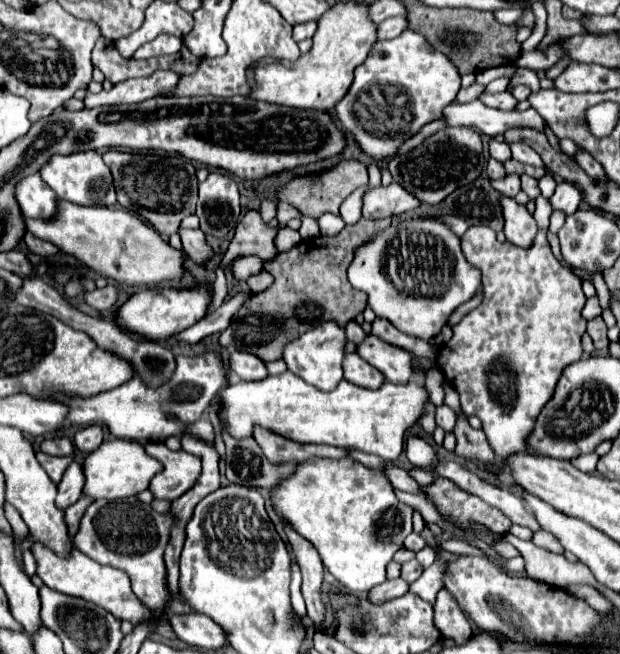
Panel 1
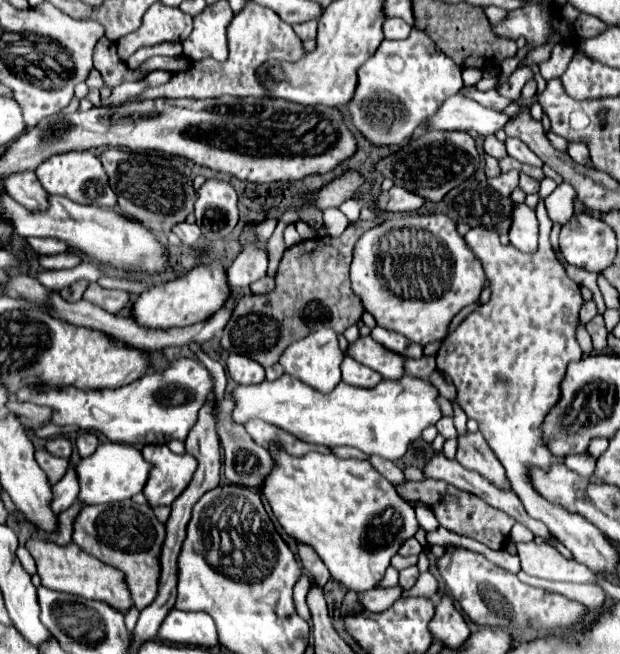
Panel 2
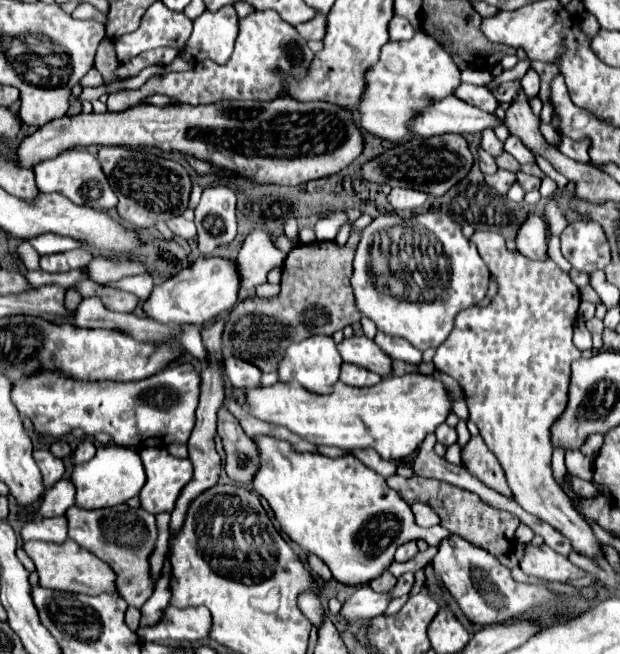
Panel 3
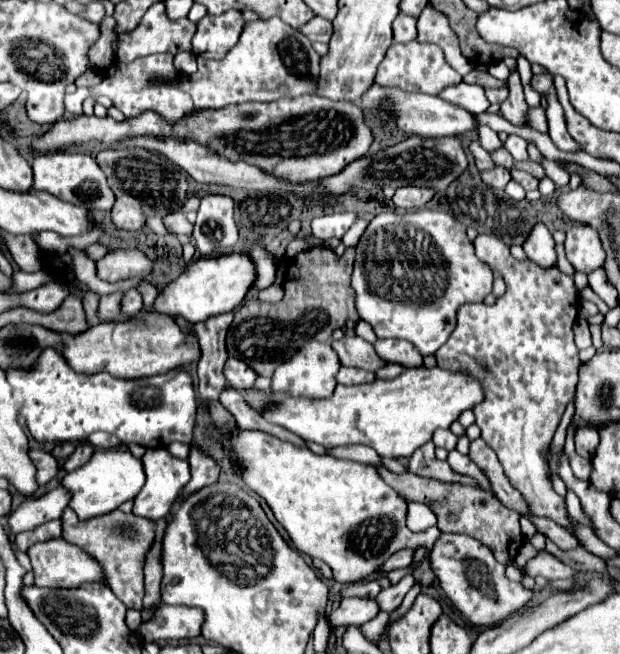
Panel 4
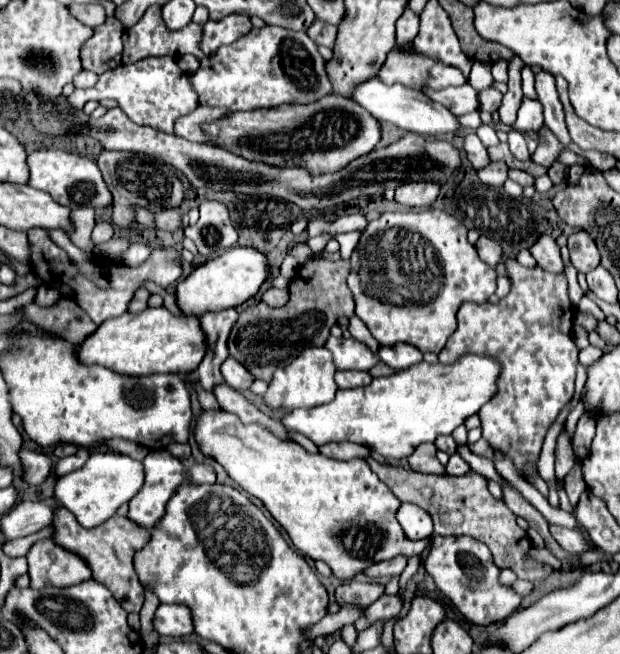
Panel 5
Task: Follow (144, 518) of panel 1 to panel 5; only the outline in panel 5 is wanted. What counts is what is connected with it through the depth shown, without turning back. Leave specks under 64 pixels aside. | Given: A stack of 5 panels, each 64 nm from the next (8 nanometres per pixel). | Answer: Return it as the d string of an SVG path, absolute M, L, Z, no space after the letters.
M62 506L54 508L54 518L52 518L52 542L62 546L64 550L80 556L88 568L92 570L92 578L100 584L104 584L112 596L116 596L116 600L120 602L120 606L126 612L140 612L142 604L144 604L144 588L132 568L132 556L136 552L136 548L142 548L150 536L148 530L132 524L126 516L112 516L108 518L104 524L100 524L100 528L80 528L80 524L76 524L76 518L72 516L72 512L68 512Z

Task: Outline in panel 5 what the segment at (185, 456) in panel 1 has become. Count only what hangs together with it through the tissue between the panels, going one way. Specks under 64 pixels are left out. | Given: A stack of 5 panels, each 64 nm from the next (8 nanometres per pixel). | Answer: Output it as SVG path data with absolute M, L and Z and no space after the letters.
M166 450L150 452L144 458L144 486L140 492L130 500L128 518L138 524L140 528L152 530L156 520L164 514L166 502L170 500L172 492L184 482L186 474L182 462L170 456Z

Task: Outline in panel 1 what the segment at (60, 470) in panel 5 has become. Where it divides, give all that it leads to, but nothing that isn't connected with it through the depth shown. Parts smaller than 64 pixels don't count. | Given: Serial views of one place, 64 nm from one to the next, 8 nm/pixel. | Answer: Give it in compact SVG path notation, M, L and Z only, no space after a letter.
M84 428L82 432L76 432L74 444L80 452L90 454L102 444L102 434L104 434L104 428Z

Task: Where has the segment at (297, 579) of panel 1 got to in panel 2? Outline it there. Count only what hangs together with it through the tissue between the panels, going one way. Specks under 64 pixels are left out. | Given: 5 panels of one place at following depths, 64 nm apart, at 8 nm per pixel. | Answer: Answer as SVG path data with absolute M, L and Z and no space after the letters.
M303 575L293 588L293 601L296 612L306 621L311 620L311 613L306 602L306 596L310 588L310 582L306 575Z

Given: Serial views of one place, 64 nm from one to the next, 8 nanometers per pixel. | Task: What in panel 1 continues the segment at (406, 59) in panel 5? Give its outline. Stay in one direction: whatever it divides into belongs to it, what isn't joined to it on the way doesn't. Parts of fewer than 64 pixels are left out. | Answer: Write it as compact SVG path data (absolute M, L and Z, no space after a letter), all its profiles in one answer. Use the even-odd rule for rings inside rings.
M408 30L408 32L404 32L404 36L398 36L396 40L378 40L376 44L374 44L374 48L372 48L372 52L368 54L368 58L366 58L366 62L362 62L358 68L356 68L356 72L354 72L354 84L352 84L352 88L348 90L348 96L344 96L344 100L340 100L340 104L336 104L336 110L334 110L334 118L340 122L340 126L344 128L344 132L348 132L348 134L354 134L356 136L356 140L358 140L358 144L360 144L360 148L370 156L370 158L374 158L374 160L382 160L382 158L388 158L388 156L394 156L396 154L396 150L402 146L402 142L406 140L406 138L410 138L410 136L414 136L424 124L428 124L428 122L432 122L432 120L438 120L440 118L440 112L442 112L442 108L444 108L444 104L448 104L448 102L452 102L454 98L456 98L456 94L458 94L458 90L460 90L460 74L458 74L458 68L442 54L442 52L438 52L438 50L434 50L430 44L428 44L428 40L422 36L422 34L418 34L418 32L412 32L412 30ZM388 86L392 86L394 90L392 92L400 92L400 94L406 94L406 98L408 98L408 102L406 102L406 106L408 106L408 110L410 110L410 122L406 122L406 114L400 114L402 110L406 112L406 106L390 106L390 92L386 94L384 90L378 90L376 92L376 88L388 88Z

